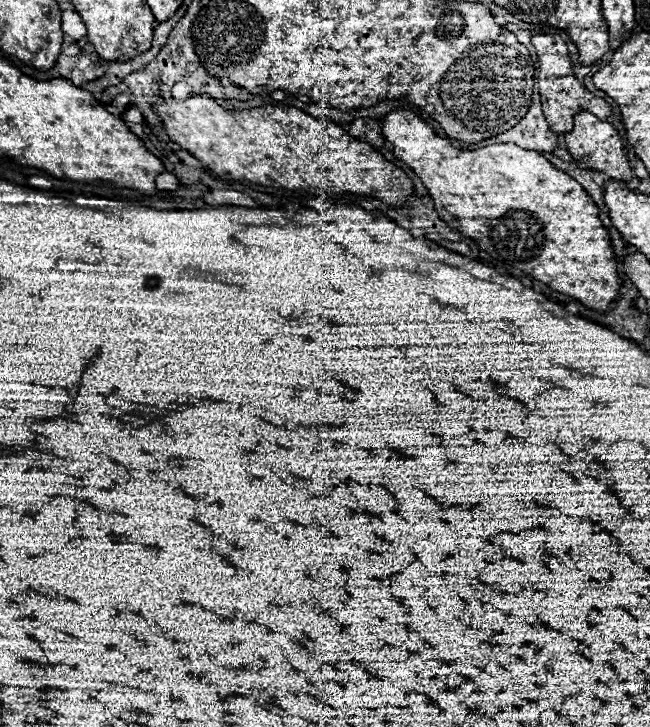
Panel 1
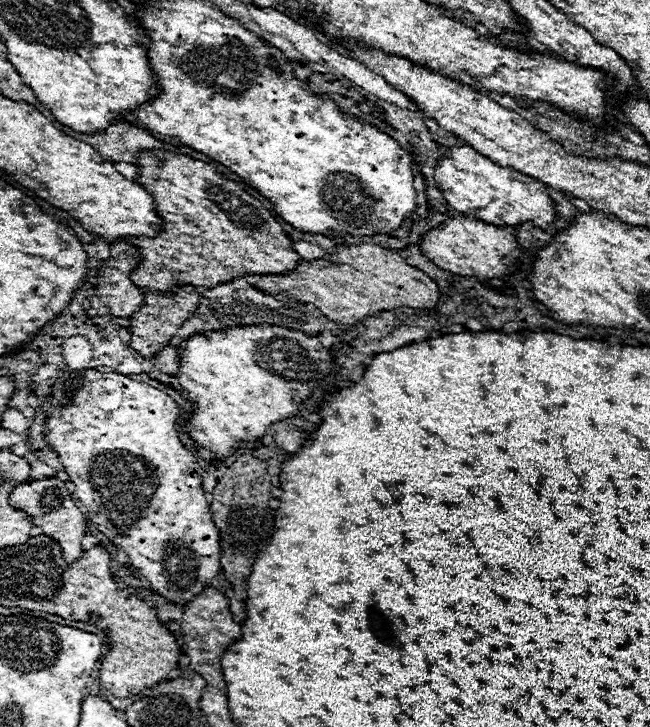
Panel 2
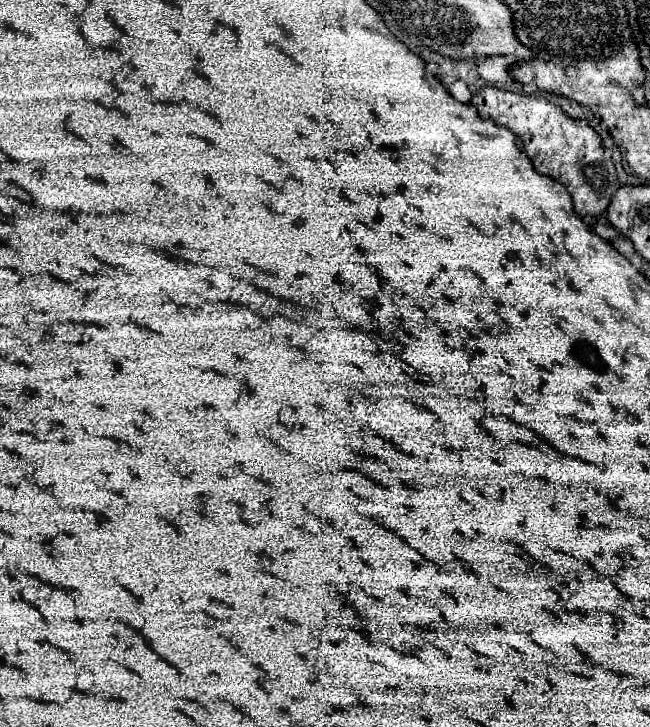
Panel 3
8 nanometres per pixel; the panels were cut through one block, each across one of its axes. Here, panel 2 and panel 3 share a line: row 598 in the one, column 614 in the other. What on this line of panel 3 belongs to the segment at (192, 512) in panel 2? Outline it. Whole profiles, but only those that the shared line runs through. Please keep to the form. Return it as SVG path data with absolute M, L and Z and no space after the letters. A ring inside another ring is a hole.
M494 86L482 88L472 96L470 104L478 108L482 118L492 118L498 126L512 130L522 142L528 158L538 174L550 176L560 182L574 200L578 216L598 216L608 208L612 192L616 192L618 176L610 158L604 156L600 136L588 126L588 120L574 120L562 112L560 106L526 94L514 94Z

